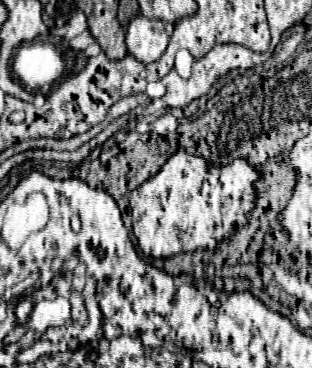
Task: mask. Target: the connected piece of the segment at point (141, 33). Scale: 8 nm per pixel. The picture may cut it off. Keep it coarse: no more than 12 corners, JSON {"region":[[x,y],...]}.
{"region":[[135,16],[127,50],[143,64],[163,56],[165,22]]}

